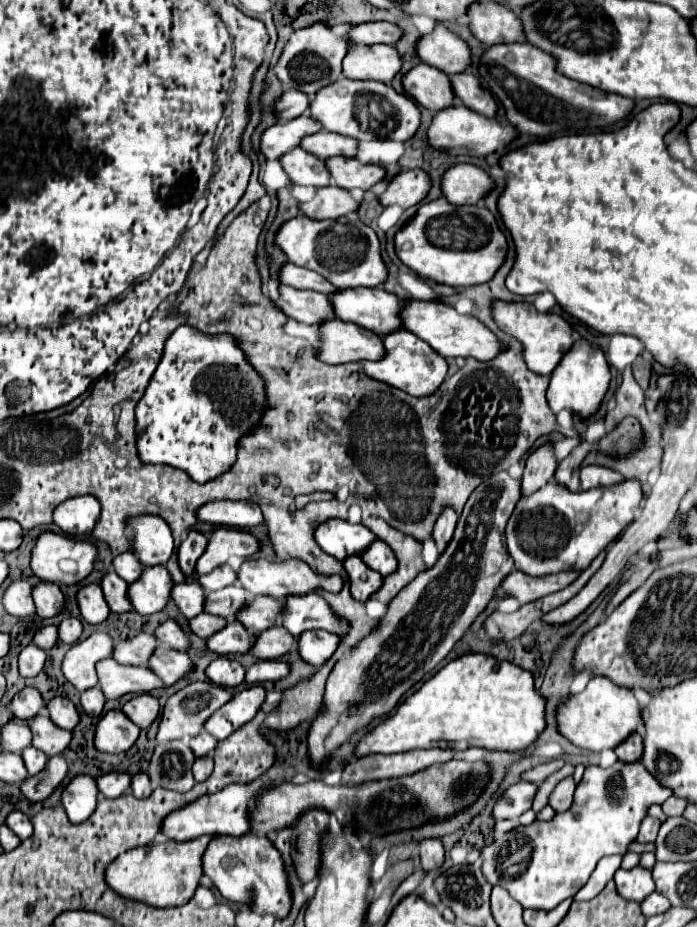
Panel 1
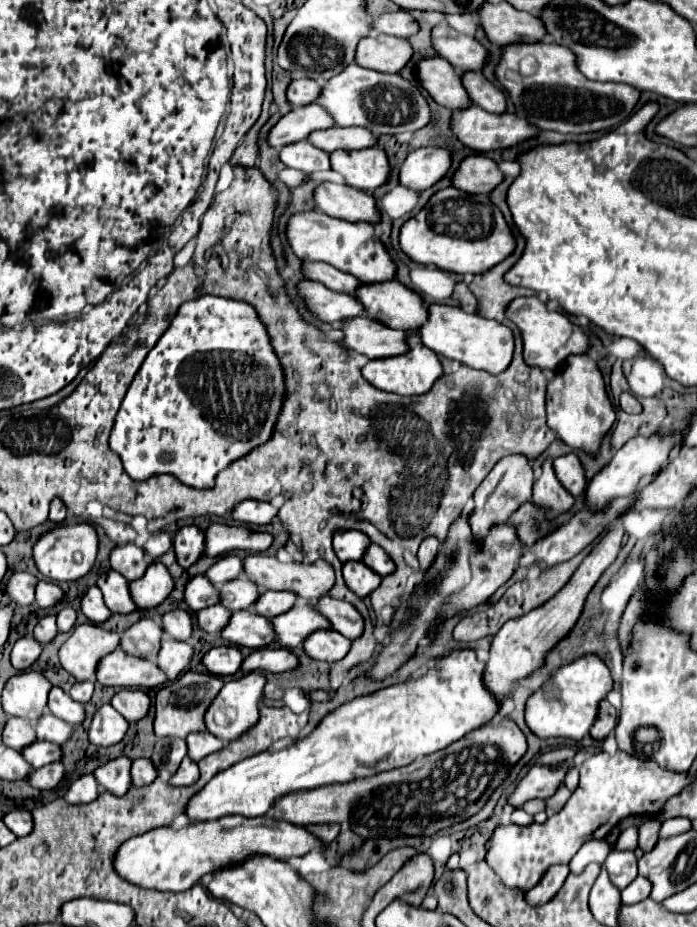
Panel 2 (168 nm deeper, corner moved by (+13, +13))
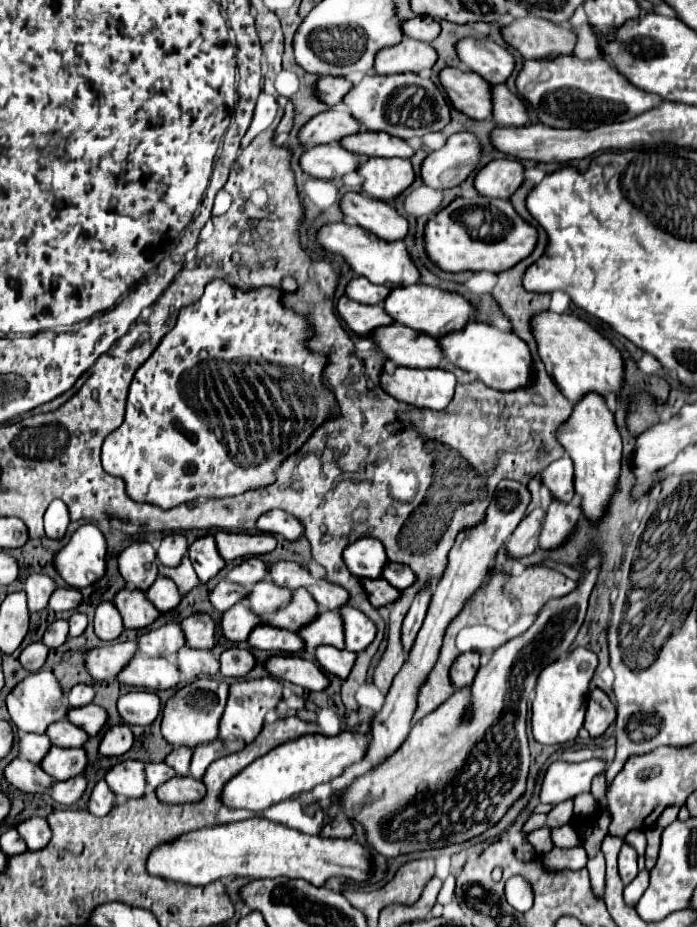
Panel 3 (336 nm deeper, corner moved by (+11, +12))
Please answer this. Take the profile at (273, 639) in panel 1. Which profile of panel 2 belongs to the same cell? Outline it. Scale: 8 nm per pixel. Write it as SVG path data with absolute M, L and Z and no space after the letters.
M299 598L291 610L271 618L271 626L275 632L275 644L297 648L303 644L307 634L315 632L315 628L327 628L329 624L311 608L309 600Z

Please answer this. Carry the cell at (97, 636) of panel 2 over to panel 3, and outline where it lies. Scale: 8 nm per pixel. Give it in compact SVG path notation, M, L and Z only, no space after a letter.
M135 641L107 643L101 649L89 651L87 671L95 681L115 679L127 667L127 663L135 657L135 653L137 653L137 643Z

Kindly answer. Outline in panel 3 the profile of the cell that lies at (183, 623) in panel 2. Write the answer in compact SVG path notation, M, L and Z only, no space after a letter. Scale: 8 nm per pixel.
M197 613L181 621L187 645L193 649L215 647L215 619L207 613Z

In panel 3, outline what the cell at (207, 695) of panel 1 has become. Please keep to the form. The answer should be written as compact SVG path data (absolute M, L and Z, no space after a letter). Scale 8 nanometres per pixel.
M199 677L191 685L177 691L163 709L161 733L173 747L197 747L217 739L219 735L219 719L225 711L229 685L225 681L217 681L211 677Z

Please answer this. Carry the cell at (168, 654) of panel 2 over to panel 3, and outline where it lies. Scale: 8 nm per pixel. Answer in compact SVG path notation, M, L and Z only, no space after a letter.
M189 647L179 649L177 667L181 669L181 675L185 677L185 685L193 683L201 675L217 675L219 673L219 661L211 651L189 649Z

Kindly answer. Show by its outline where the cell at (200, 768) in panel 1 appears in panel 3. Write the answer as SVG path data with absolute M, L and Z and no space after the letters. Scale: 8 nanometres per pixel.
M173 777L165 785L157 787L157 799L169 805L183 805L183 803L197 803L205 797L205 785L193 777Z

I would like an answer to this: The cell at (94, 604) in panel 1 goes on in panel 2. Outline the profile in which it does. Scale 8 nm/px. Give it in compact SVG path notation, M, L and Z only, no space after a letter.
M97 586L89 588L83 598L81 598L81 612L93 622L93 624L101 624L105 622L111 612L107 610L107 606L103 604L103 596L101 596L101 590Z

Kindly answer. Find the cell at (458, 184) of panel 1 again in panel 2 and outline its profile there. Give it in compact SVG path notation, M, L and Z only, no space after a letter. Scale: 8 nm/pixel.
M481 154L463 158L451 176L453 188L461 188L461 192L469 194L489 194L501 180L503 174L499 172L497 164Z

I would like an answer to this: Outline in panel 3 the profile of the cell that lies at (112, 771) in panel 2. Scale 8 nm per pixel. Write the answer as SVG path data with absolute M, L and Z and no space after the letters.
M123 761L105 775L105 781L117 795L125 795L129 799L141 797L145 793L145 785L147 785L145 765L139 761Z

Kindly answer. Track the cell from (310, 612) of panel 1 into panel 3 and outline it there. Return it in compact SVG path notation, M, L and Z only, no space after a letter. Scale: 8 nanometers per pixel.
M349 605L341 607L341 617L345 617L347 651L353 651L353 653L365 651L375 639L375 633L377 633L375 623L369 617L365 617L365 613L361 613Z

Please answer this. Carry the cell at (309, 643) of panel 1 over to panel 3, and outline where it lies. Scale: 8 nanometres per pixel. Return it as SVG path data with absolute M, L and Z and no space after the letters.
M321 645L317 647L317 661L321 663L321 667L331 673L331 675L337 675L341 679L347 679L353 665L355 665L355 659L357 659L357 653L349 653L349 651L339 651L339 649L333 649L331 645Z

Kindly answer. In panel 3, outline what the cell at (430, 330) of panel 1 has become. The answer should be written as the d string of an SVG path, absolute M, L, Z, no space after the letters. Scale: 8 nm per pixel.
M469 323L463 331L457 331L453 335L445 335L441 341L441 349L445 349L445 357L465 371L473 371L479 381L483 381L487 387L497 391L517 391L523 387L529 387L531 375L533 375L533 359L527 343L519 339L515 333L501 331L493 325L485 323Z

